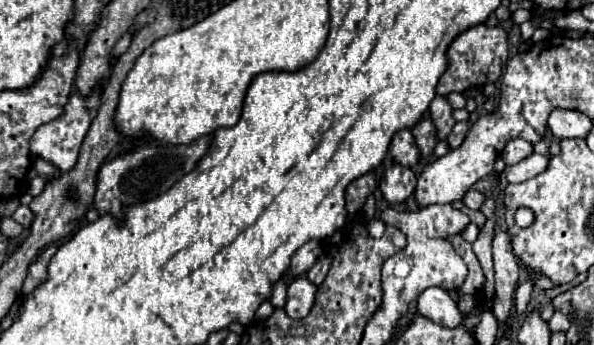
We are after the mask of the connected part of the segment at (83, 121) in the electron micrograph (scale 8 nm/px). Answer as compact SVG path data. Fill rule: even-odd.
M99 82L99 90L95 90L95 94L91 94L91 98L79 98L79 94L75 94L75 90L73 90L63 114L57 120L35 130L35 134L31 138L31 152L47 162L53 162L61 172L71 170L71 166L75 166L75 158L79 156L79 146L83 144L83 138L97 114L103 84L105 82Z

